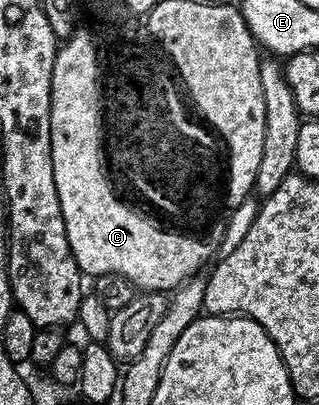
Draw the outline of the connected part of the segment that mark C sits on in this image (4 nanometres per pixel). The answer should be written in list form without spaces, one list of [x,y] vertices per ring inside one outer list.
[[[70,36],[57,49],[55,66],[51,74],[51,162],[55,170],[55,190],[59,190],[59,206],[63,210],[63,222],[67,226],[67,242],[71,242],[71,254],[75,254],[75,262],[80,266],[82,273],[86,277],[96,278],[103,274],[119,274],[126,276],[132,282],[134,289],[147,292],[168,293],[170,290],[178,288],[183,281],[190,276],[196,276],[202,271],[201,267],[209,260],[209,255],[215,252],[215,246],[220,245],[224,227],[219,227],[209,235],[208,238],[198,238],[187,236],[184,232],[171,232],[167,228],[161,228],[153,223],[146,214],[135,214],[135,210],[122,197],[116,196],[105,184],[105,176],[101,176],[101,148],[97,148],[97,72],[93,72],[93,44],[89,44],[89,36]]]

